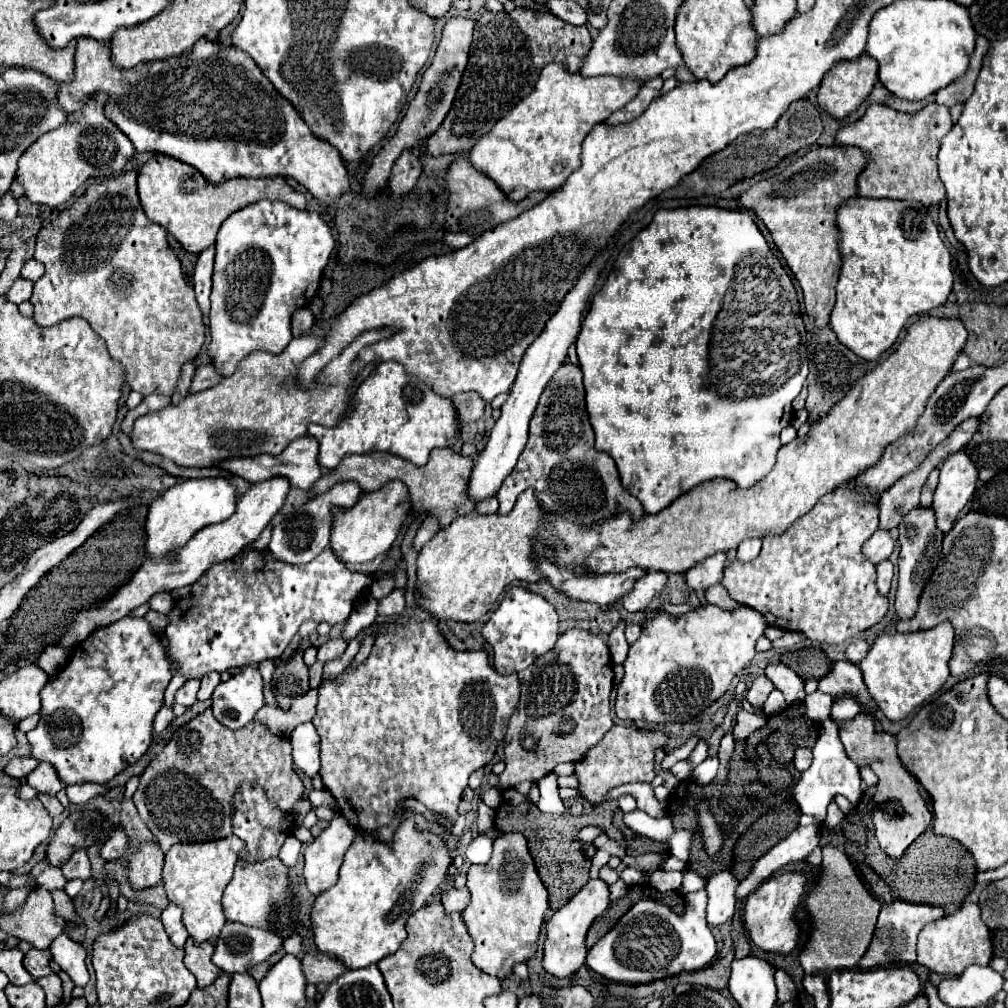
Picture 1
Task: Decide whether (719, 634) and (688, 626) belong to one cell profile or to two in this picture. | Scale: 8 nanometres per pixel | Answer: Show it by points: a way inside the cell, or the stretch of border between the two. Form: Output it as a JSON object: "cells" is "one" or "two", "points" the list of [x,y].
{"cells":"one","points":[[718,638]]}

